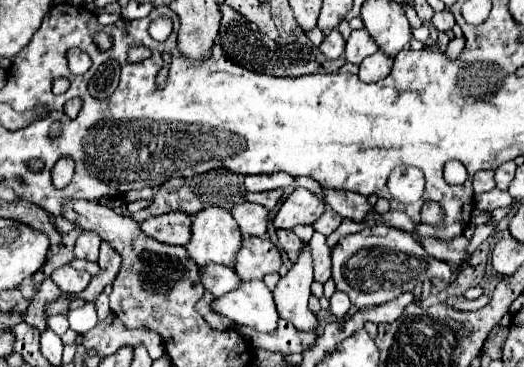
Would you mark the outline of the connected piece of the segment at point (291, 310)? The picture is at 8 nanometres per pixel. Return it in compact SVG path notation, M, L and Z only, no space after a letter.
M305 248L299 254L299 260L293 264L293 268L287 272L287 276L281 278L277 288L273 290L279 316L291 322L301 332L317 332L319 328L317 316L307 308L307 300L311 296L309 290L311 282L313 282L311 254L309 248Z

